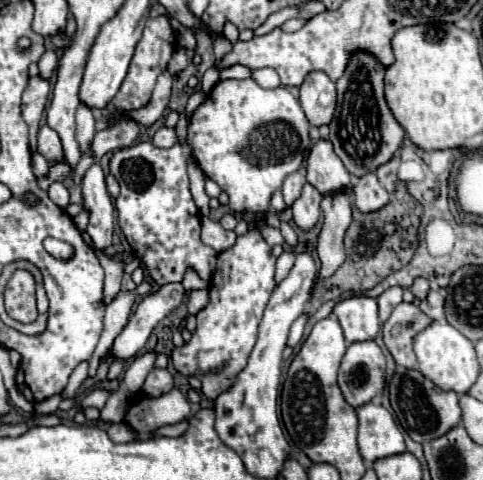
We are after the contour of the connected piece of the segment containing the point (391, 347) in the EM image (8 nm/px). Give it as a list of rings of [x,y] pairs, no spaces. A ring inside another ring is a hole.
[[[400,303],[390,319],[382,327],[382,339],[386,349],[392,353],[394,361],[400,367],[416,367],[416,355],[412,351],[412,337],[428,327],[432,319],[420,311],[414,303]]]

